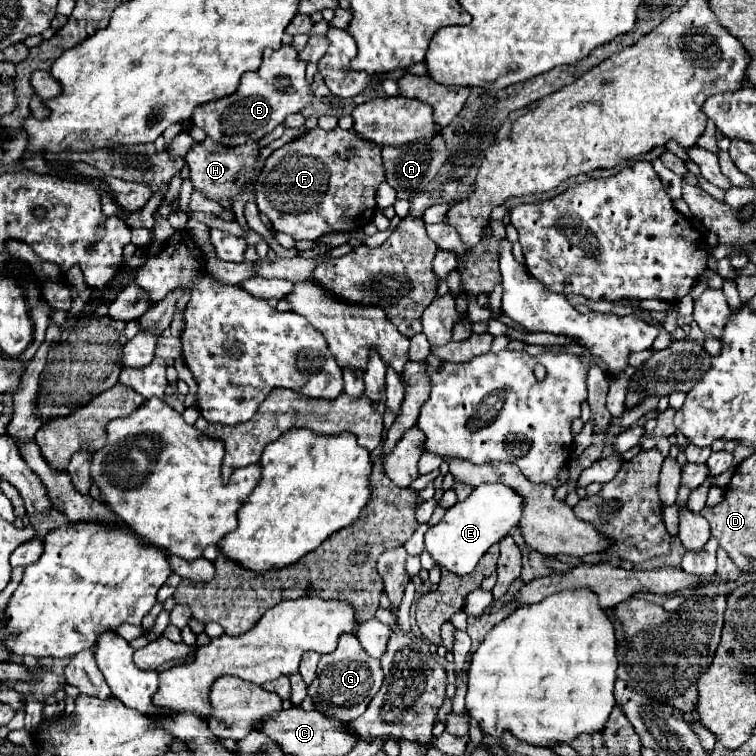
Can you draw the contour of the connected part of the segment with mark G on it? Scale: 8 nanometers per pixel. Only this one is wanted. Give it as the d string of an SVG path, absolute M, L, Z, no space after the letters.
M343 634L335 652L321 656L317 678L309 684L307 694L315 702L315 710L321 710L327 718L339 720L341 724L353 722L359 718L383 682L383 670L377 658L371 658L361 648L359 640L351 634Z

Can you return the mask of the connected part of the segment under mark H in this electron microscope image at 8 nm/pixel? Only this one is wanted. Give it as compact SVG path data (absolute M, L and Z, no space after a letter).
M207 138L205 142L199 142L199 144L195 144L189 150L187 156L185 156L185 160L187 160L189 168L191 168L189 176L191 176L193 188L199 190L199 192L203 192L207 198L219 202L221 198L231 200L233 196L237 196L243 190L249 174L255 168L257 156L259 156L257 142L247 142L245 146L227 148L227 146L221 146L221 144L213 142L211 138Z

